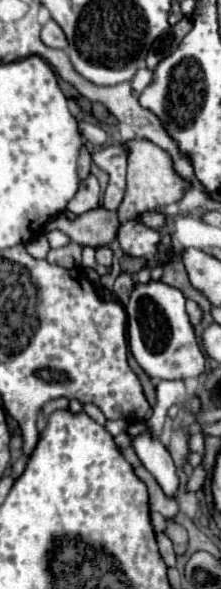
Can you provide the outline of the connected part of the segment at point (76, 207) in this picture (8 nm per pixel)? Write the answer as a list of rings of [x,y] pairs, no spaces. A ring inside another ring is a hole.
[[[90,174],[90,176],[80,184],[78,194],[68,202],[66,210],[72,212],[74,216],[80,216],[80,214],[84,214],[84,212],[88,212],[88,210],[100,208],[100,200],[102,200],[100,184],[98,184],[98,180]]]

